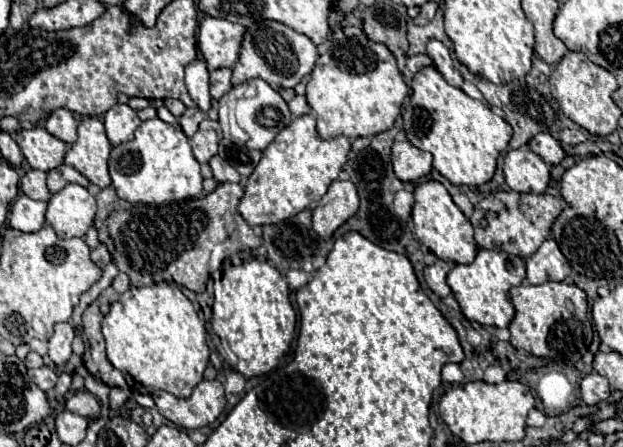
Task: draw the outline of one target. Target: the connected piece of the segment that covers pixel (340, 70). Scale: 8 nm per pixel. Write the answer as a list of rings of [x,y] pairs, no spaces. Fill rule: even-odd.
[[[364,36],[336,42],[320,54],[306,84],[306,100],[316,114],[316,130],[322,138],[342,134],[354,140],[380,134],[394,126],[406,96],[408,86],[396,68],[392,52],[384,44],[370,42]]]

